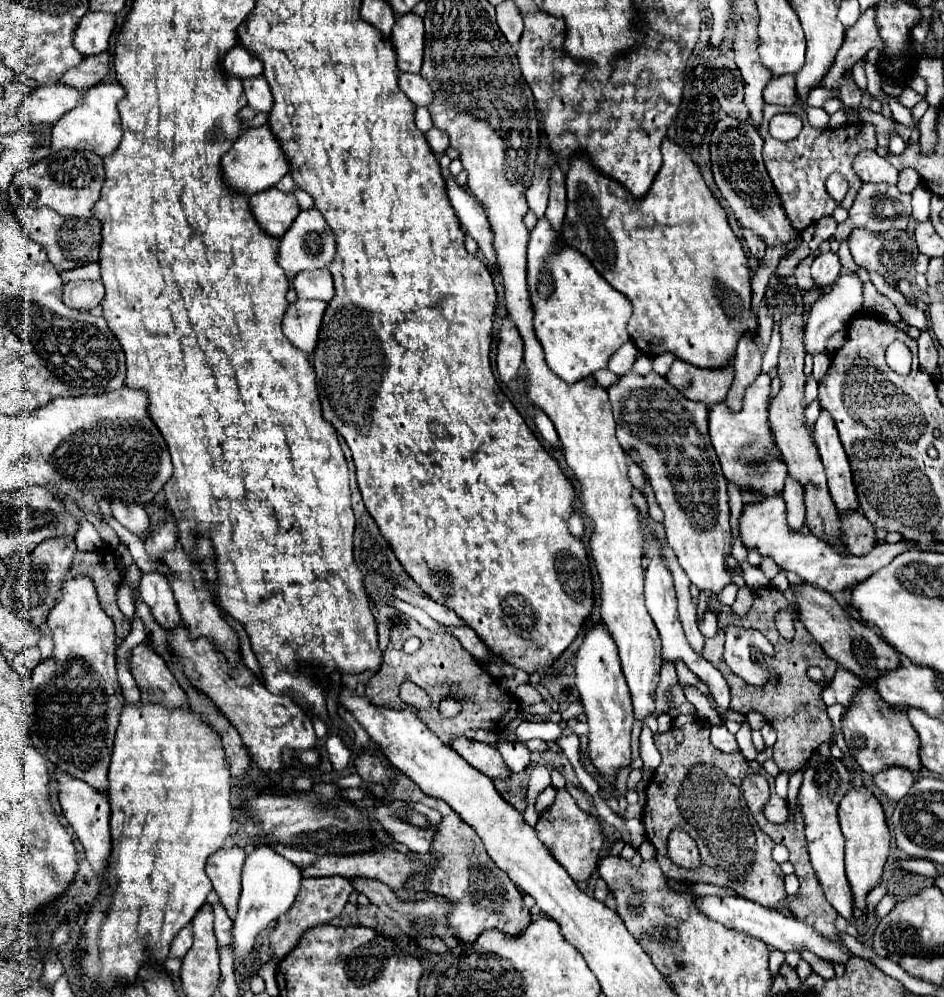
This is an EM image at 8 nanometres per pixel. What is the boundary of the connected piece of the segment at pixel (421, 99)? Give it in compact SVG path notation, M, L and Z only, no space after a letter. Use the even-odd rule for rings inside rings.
M400 73L400 89L408 95L408 99L418 107L428 107L432 103L432 89L422 75Z

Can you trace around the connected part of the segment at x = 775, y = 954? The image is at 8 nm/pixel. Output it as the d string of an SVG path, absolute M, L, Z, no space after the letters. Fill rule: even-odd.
M773 950L770 952L769 969L772 975L772 980L775 979L775 976L777 975L778 970L780 966L783 964L784 960L785 960L785 953L778 950Z

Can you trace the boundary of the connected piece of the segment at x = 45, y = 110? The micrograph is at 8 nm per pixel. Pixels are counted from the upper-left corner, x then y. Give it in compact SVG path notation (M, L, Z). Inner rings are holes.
M60 83L56 85L44 85L34 89L24 101L22 101L22 117L28 123L42 123L52 125L58 121L64 113L74 109L80 101L82 91L64 87Z

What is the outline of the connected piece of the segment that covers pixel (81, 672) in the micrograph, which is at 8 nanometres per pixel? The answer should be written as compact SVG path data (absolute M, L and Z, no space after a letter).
M90 577L64 581L62 601L50 611L46 625L54 637L54 651L32 675L36 705L30 719L32 741L54 767L108 793L108 767L124 697L114 665L114 625L100 609Z

